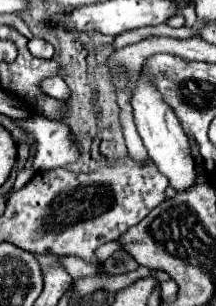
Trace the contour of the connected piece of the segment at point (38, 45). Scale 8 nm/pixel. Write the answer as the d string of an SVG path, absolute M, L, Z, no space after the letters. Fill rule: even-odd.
M38 37L30 39L28 49L30 49L30 53L32 53L34 57L40 57L40 59L50 59L50 57L54 55L54 47L52 47L48 41L38 39Z

